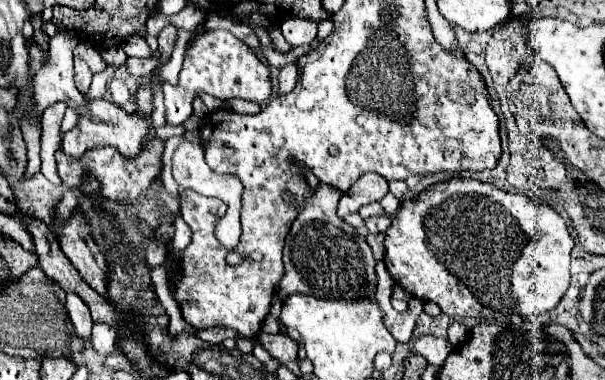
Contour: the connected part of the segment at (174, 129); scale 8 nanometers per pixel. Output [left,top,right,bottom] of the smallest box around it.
[155,126,185,140]

